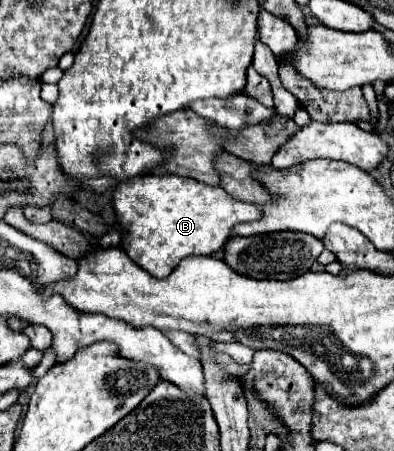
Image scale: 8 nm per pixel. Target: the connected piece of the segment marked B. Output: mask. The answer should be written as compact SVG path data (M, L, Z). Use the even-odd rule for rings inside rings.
M177 174L133 178L133 182L127 184L121 182L113 192L113 206L119 222L127 230L121 248L135 264L157 278L169 276L187 256L215 254L221 250L235 224L263 218L257 204L235 200L221 186L209 186Z

